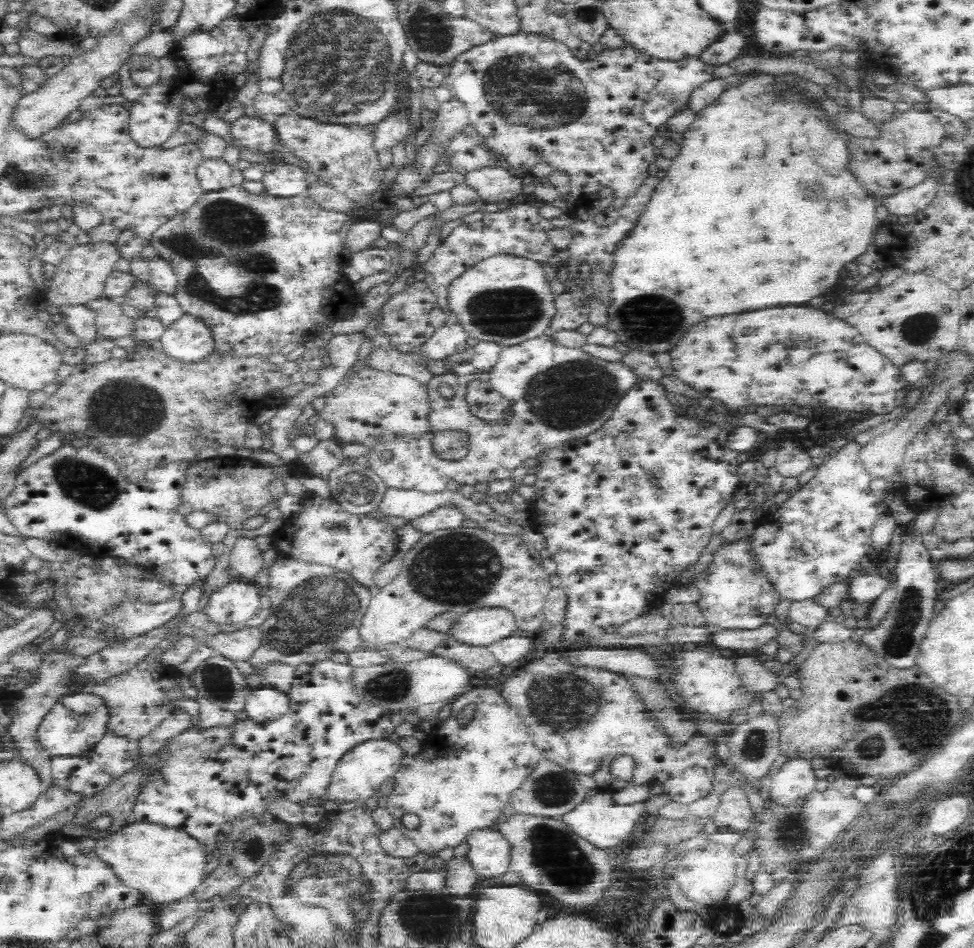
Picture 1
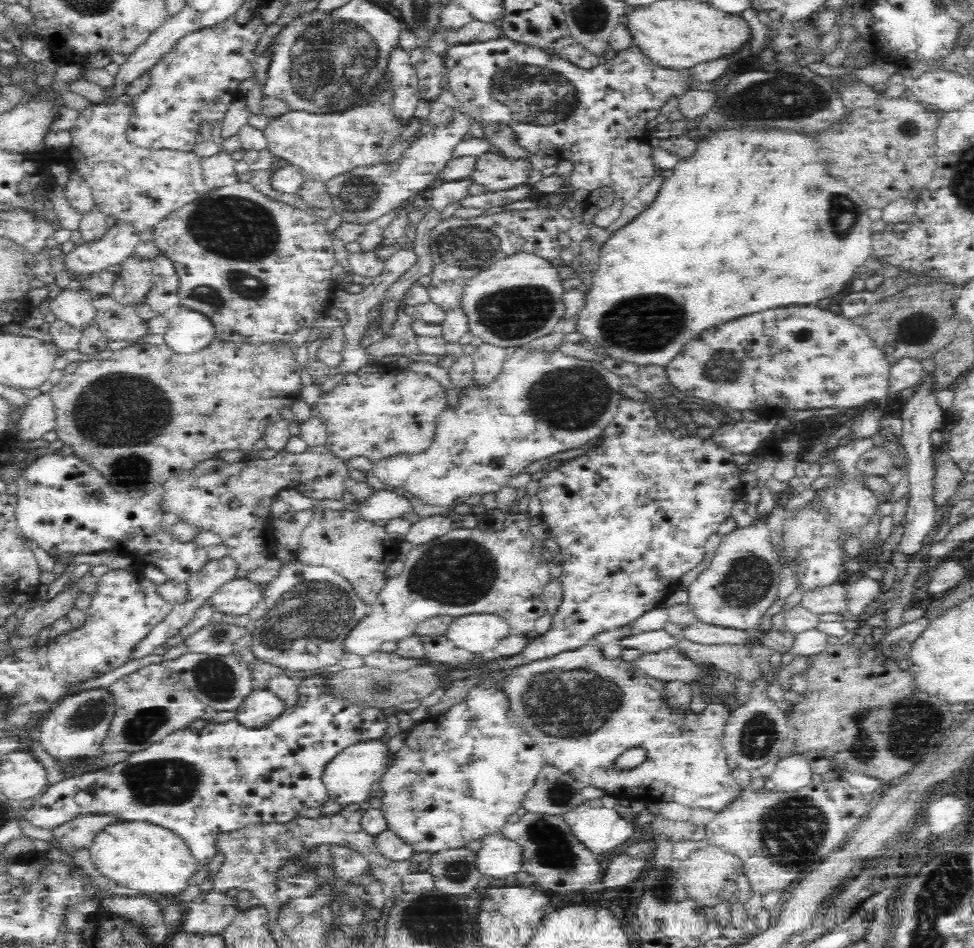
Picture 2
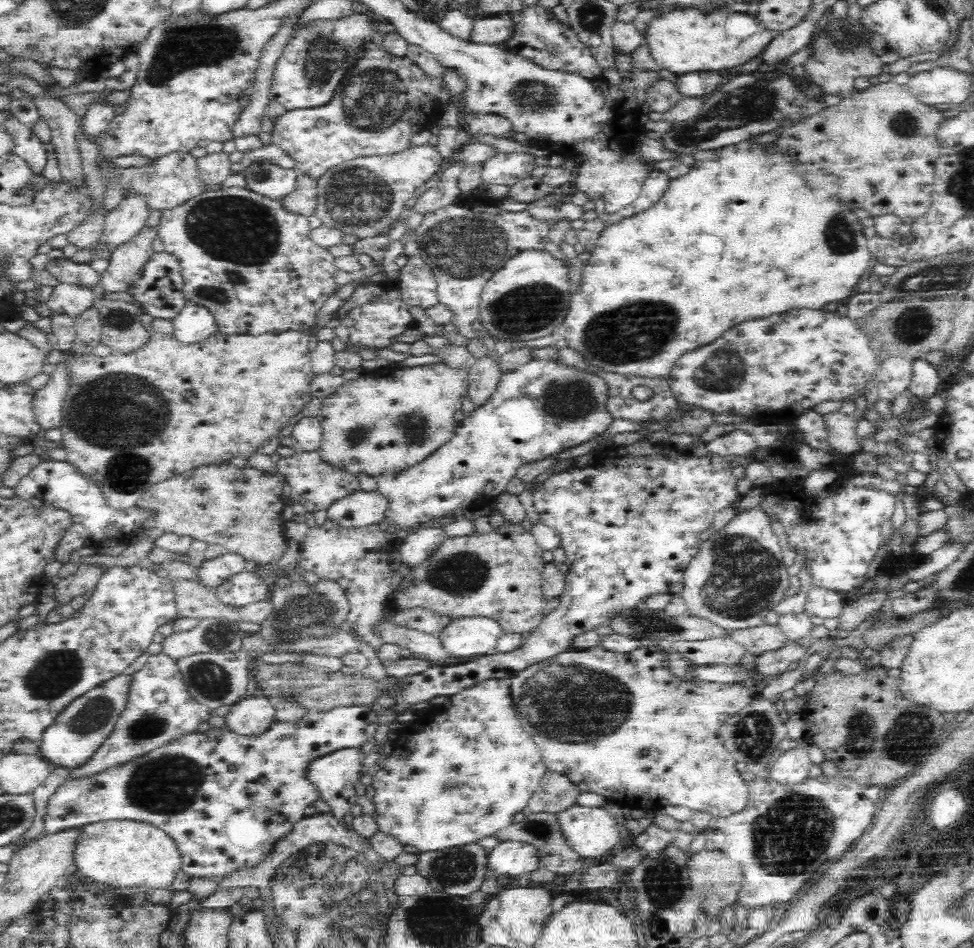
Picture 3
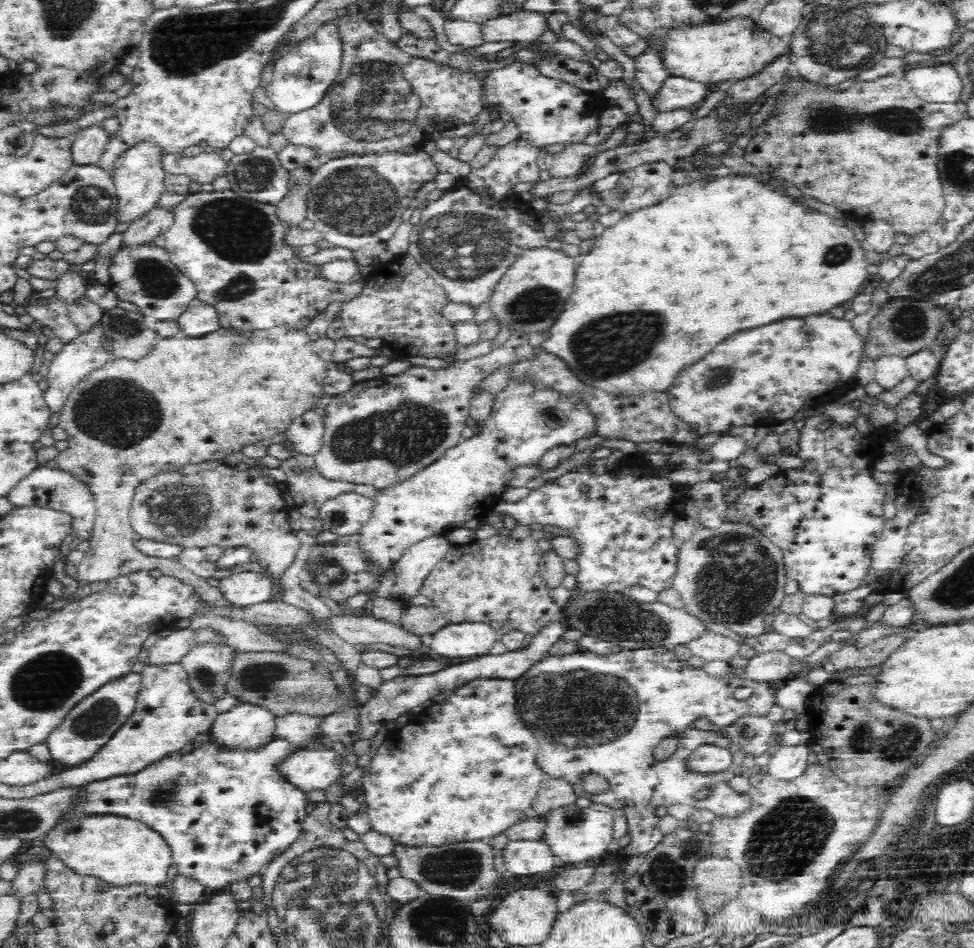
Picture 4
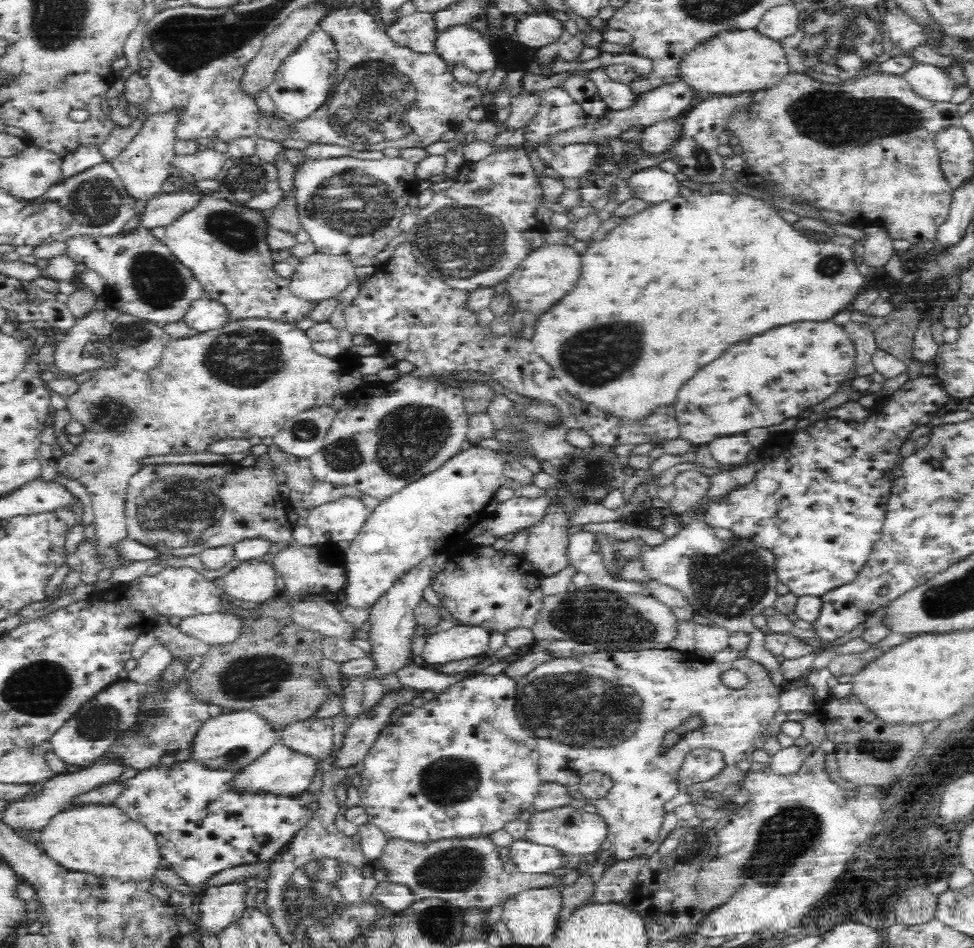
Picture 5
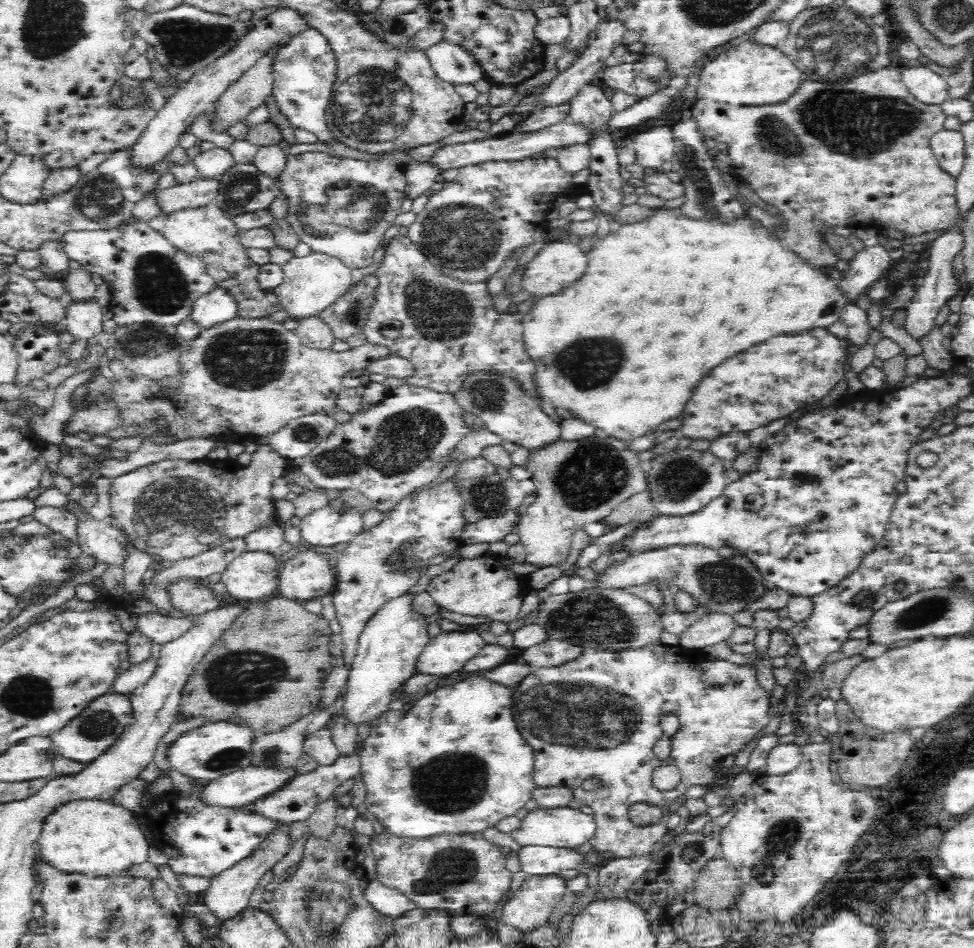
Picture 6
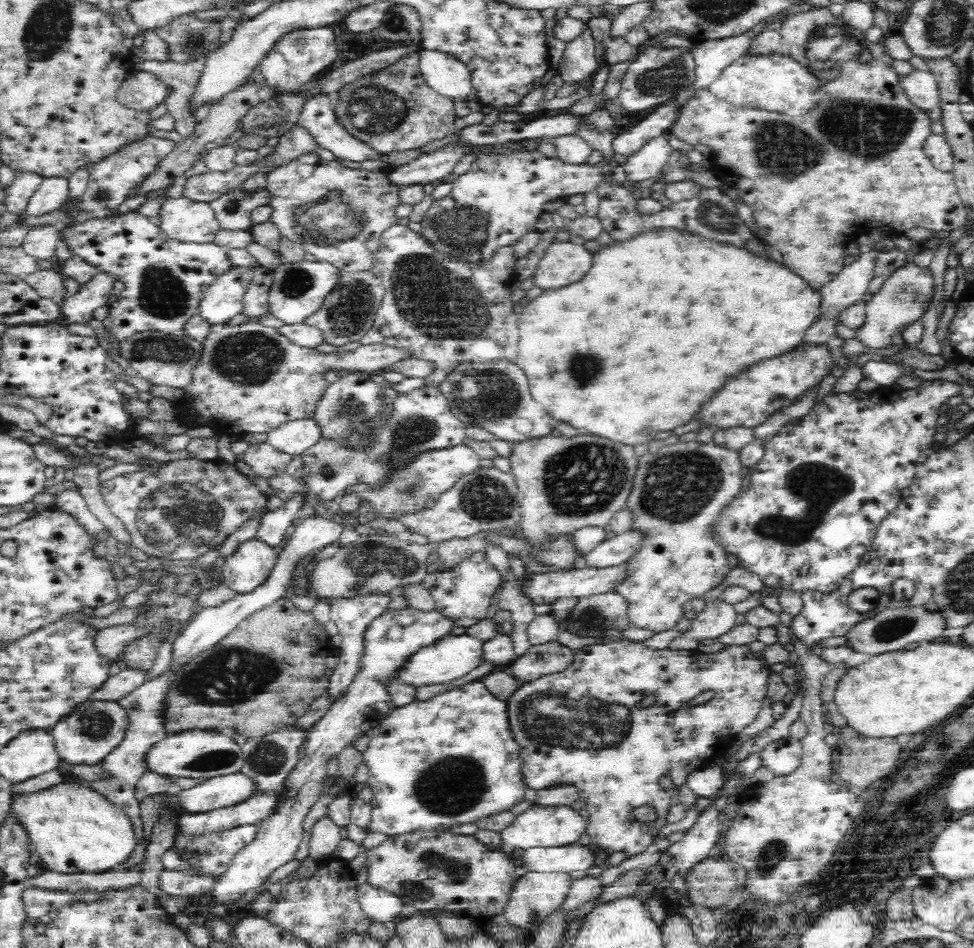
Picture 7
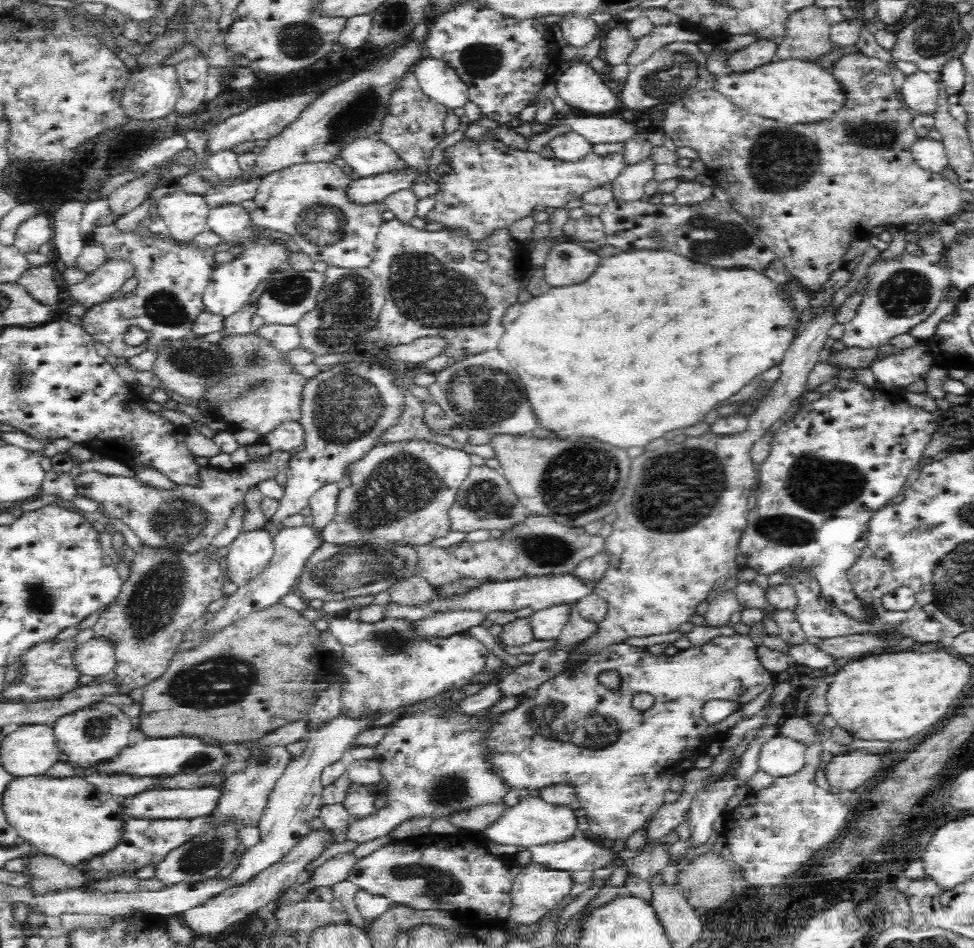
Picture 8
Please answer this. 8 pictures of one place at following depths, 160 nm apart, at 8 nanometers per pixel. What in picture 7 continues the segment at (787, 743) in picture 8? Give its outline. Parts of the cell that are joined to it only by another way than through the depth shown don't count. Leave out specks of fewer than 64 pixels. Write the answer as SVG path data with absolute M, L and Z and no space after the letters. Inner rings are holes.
M789 734L762 749L761 764L774 777L790 774L801 763L802 747L801 742Z

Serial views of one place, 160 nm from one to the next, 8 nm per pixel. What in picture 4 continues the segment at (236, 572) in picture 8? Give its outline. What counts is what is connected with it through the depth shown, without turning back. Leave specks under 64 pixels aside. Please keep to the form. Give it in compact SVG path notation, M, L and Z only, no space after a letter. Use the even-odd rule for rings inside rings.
M255 570L230 572L230 576L220 579L220 585L217 588L230 605L239 607L261 604L275 598L272 581Z

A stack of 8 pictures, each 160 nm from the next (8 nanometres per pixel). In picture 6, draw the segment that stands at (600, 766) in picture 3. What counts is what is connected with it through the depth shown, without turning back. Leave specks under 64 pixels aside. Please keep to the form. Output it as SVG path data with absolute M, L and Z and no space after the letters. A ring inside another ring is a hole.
M663 644L618 652L583 648L582 654L574 660L558 666L538 667L535 673L517 684L513 693L517 728L534 749L533 779L536 786L568 787L580 804L590 806L596 821L596 832L590 844L598 851L612 851L616 858L646 854L652 844L668 831L670 802L681 797L690 786L702 786L709 793L726 790L732 773L720 772L722 760L742 752L760 732L766 730L773 718L772 699L771 693L758 685L752 660L744 665L732 664L727 660L709 658L704 652ZM672 712L678 716L680 727L670 738L671 755L660 760L652 748L662 738L660 720ZM664 765L676 765L680 769L680 784L672 790L658 790L652 783L654 770ZM591 776L602 780L602 788L588 792L581 787L582 782ZM642 802L660 808L662 818L656 824L638 826L630 820L630 806Z

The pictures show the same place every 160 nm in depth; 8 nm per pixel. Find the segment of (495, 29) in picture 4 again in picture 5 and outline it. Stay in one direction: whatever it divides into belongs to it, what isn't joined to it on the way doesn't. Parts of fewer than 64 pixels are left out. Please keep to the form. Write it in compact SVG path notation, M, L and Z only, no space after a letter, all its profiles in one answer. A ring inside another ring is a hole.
M546 14L519 16L515 30L519 43L528 49L538 49L555 42L562 34L562 23Z

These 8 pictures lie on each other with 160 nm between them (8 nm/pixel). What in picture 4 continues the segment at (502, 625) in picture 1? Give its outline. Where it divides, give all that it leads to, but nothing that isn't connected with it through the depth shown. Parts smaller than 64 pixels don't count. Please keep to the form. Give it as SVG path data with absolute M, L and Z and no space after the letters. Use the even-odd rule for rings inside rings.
M464 621L450 624L429 637L431 655L446 658L472 658L488 655L499 637L490 624Z

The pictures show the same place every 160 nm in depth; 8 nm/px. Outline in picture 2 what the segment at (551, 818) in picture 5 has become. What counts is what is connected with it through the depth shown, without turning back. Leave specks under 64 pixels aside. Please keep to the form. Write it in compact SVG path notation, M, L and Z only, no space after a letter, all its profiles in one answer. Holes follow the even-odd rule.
M630 800L630 820L624 818L610 808L598 806L591 808L581 804L563 815L565 823L571 828L576 838L584 844L594 855L608 852L612 848L619 848L626 842L632 832L636 830L640 812L649 802Z

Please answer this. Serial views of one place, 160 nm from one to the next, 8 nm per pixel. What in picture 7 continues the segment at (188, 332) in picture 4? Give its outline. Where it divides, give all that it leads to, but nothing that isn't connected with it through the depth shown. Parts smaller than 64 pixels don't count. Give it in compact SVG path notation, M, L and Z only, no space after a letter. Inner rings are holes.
M232 267L218 276L201 298L197 314L210 325L223 325L243 313L251 270L252 267Z

